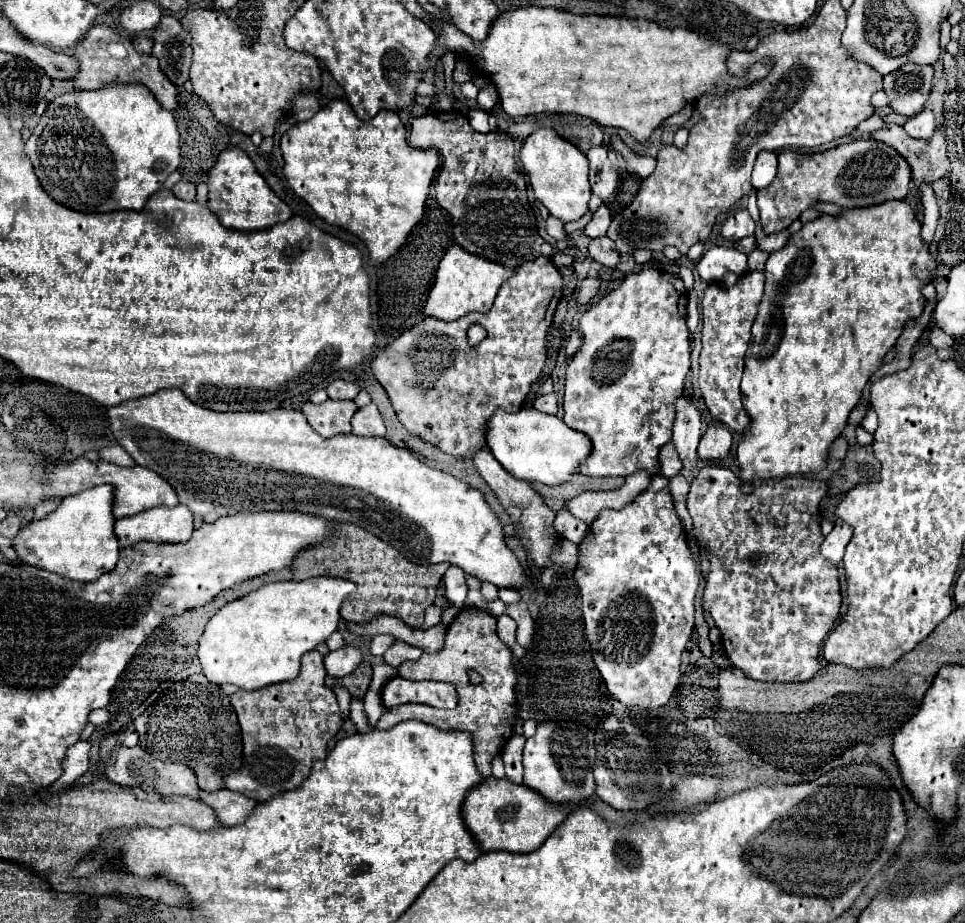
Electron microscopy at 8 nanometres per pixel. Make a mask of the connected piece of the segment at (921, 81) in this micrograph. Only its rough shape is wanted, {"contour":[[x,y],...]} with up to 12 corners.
{"contour":[[903,64],[883,78],[889,108],[913,118],[925,108],[933,66]]}

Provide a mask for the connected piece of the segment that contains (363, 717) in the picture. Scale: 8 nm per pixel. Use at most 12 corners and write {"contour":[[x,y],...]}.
{"contour":[[361,700],[351,702],[351,722],[361,734],[375,730]]}

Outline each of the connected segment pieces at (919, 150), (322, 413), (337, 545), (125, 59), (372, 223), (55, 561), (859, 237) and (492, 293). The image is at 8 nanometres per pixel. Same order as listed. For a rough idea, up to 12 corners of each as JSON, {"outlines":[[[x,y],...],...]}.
{"outlines":[[[885,124],[873,138],[893,146],[913,170],[913,182],[935,182],[949,172],[945,136],[911,138]],[[327,400],[301,408],[325,438],[351,432],[355,402]],[[339,524],[295,558],[293,580],[357,584],[343,620],[387,614],[421,628],[449,564],[413,564],[375,534]],[[105,24],[77,42],[77,90],[145,84],[167,110],[177,88],[155,56]],[[331,100],[281,138],[283,174],[371,264],[421,220],[439,166],[397,112]],[[115,488],[63,498],[13,538],[21,562],[89,582],[113,570]],[[905,200],[765,264],[739,478],[819,472],[937,254]],[[453,244],[437,266],[425,316],[487,312],[515,268]]]}

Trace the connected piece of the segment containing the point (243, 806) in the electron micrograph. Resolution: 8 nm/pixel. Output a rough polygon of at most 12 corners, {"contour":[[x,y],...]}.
{"contour":[[231,790],[207,794],[201,802],[211,804],[221,824],[243,824],[257,802]]}

